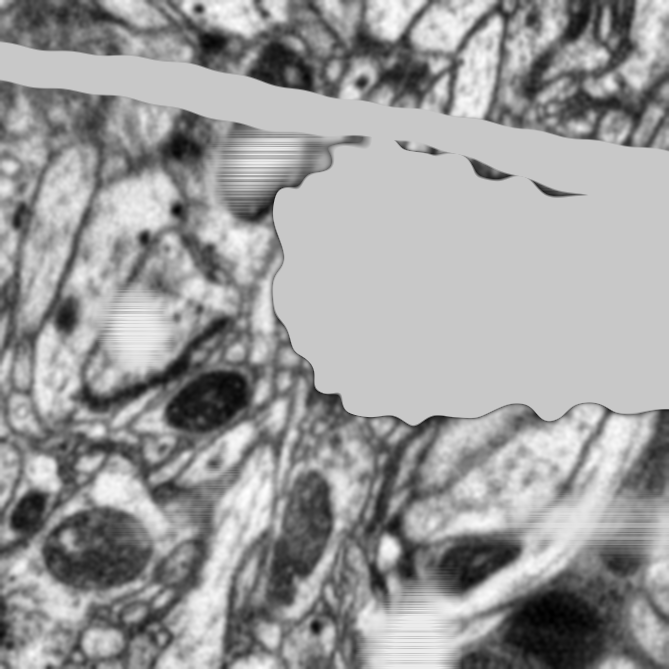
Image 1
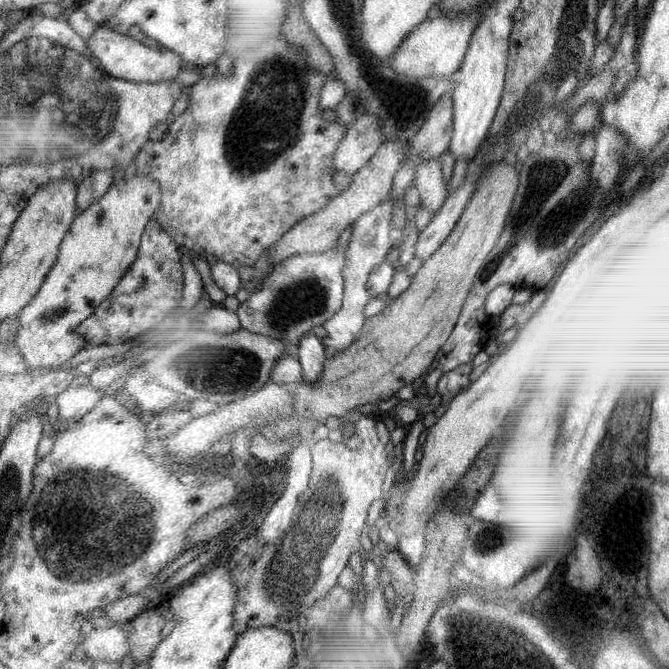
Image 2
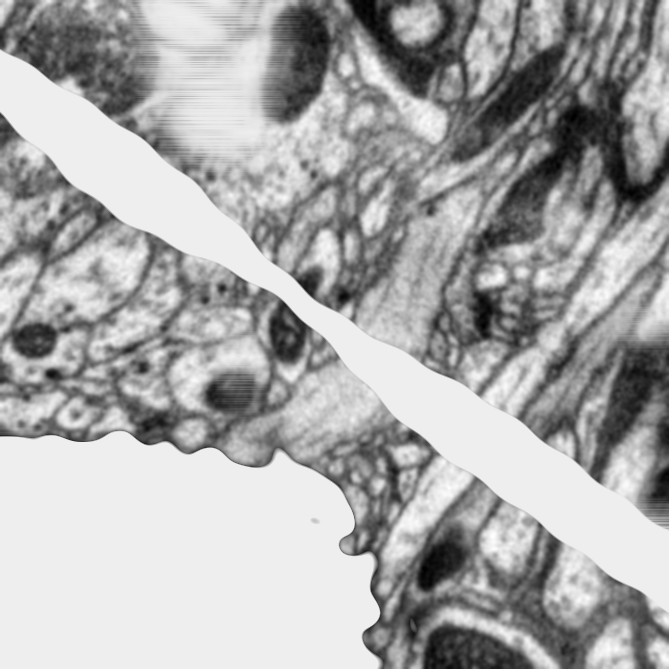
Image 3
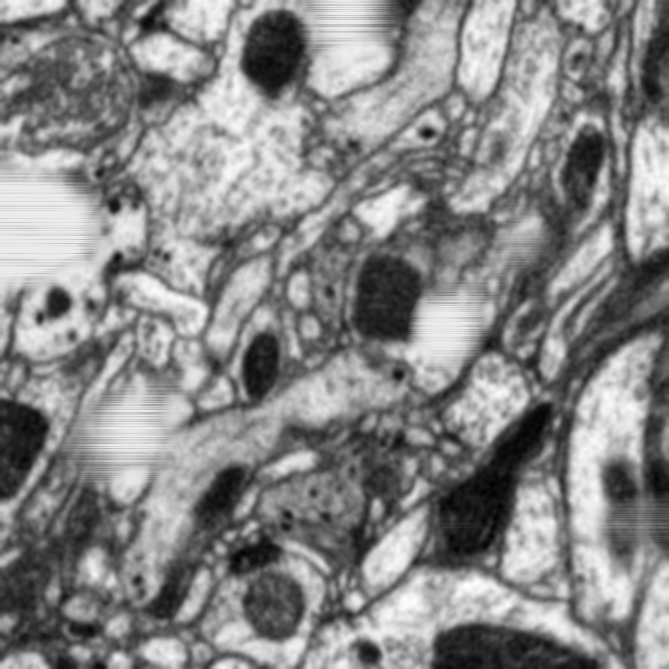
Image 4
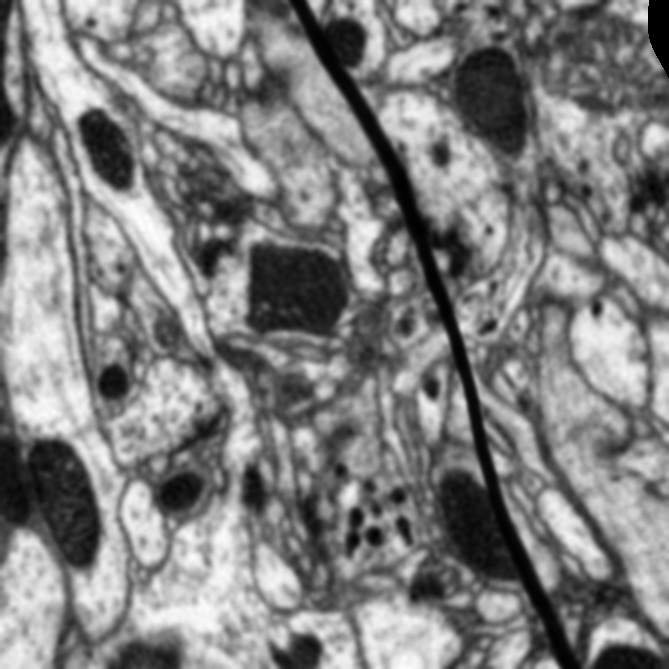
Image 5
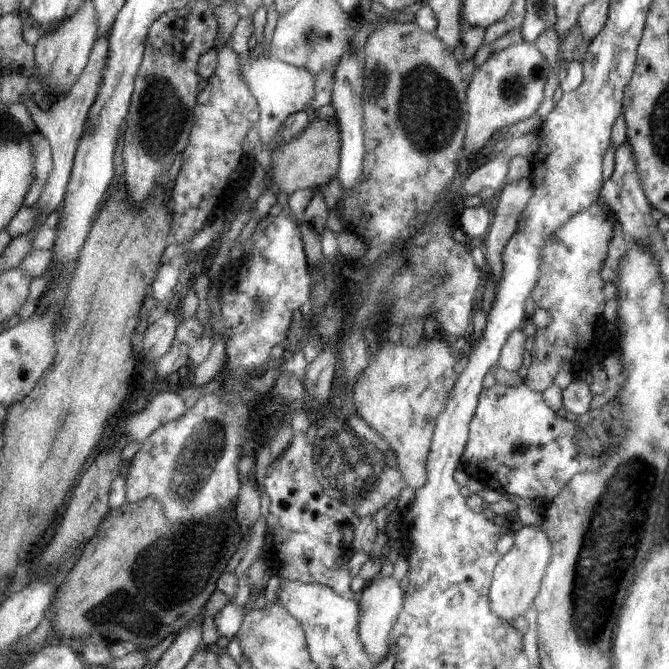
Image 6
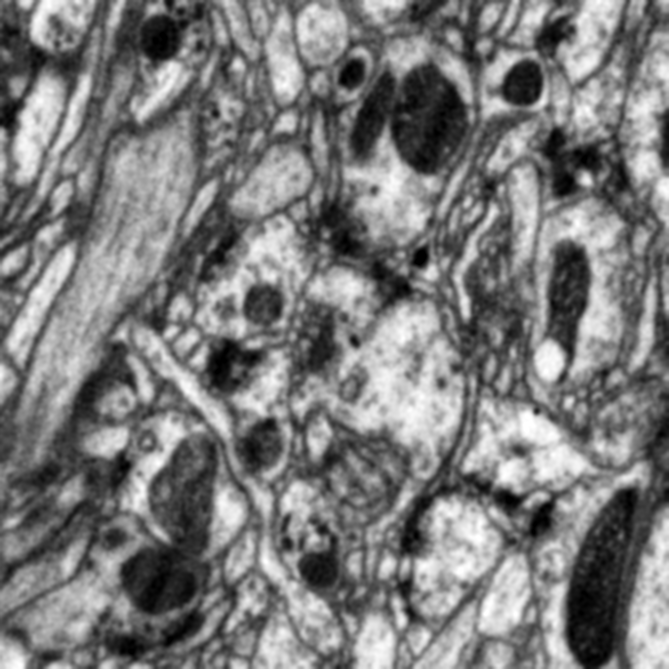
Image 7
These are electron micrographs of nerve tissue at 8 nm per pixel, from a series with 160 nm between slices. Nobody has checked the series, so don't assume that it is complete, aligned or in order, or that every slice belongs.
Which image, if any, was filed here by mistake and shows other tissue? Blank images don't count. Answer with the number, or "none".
none

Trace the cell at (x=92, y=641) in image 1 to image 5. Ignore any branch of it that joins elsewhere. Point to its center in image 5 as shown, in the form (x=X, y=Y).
(x=508, y=654)

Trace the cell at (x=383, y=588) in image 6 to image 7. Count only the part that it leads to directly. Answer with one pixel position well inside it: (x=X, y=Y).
(x=373, y=650)

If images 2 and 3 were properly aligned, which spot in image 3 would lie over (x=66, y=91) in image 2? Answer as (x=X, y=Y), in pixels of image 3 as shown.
(x=109, y=49)

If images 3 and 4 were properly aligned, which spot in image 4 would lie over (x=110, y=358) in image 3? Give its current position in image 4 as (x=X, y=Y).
(x=119, y=331)

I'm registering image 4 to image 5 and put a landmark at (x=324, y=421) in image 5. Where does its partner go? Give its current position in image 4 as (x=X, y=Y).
(x=356, y=449)

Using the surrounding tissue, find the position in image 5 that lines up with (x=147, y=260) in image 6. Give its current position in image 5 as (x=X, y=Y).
(x=528, y=268)

